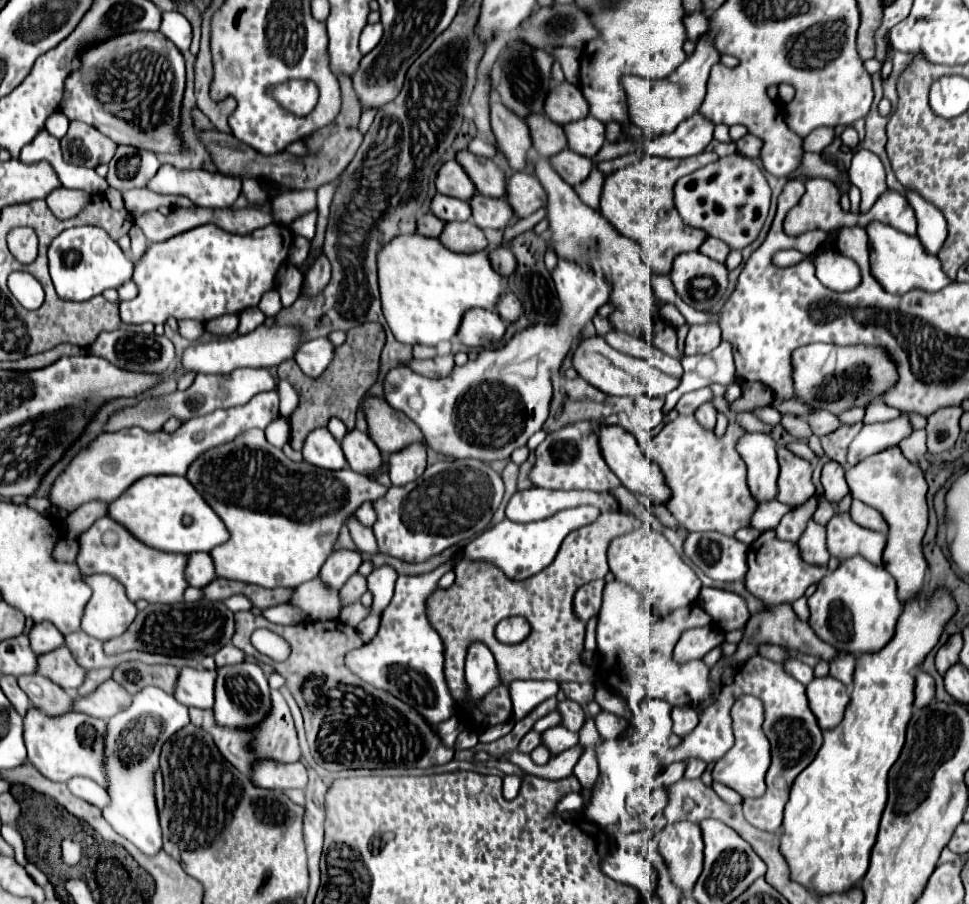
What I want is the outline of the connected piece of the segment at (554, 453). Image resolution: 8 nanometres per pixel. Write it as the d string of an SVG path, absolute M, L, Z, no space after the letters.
M579 421L569 427L563 427L559 431L553 431L547 435L547 439L535 449L537 463L531 471L531 481L537 487L545 489L591 489L591 491L611 491L619 485L619 479L615 473L607 467L599 445L595 427L589 421Z

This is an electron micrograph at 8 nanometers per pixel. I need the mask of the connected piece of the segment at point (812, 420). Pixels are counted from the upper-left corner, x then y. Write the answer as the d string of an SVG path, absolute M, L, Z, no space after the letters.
M813 411L813 413L809 413L807 415L807 423L813 427L813 433L817 437L829 435L829 433L833 433L841 425L841 421L833 413L829 413L829 411Z

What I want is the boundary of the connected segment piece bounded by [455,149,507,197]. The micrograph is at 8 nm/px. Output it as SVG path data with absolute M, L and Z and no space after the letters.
M461 149L455 159L465 167L465 173L469 175L469 179L473 179L477 193L487 197L505 197L507 175L491 159L477 157L467 149Z

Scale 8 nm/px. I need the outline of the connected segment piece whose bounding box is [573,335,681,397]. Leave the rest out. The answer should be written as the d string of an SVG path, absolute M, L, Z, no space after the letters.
M599 335L583 339L579 347L573 351L573 367L587 383L593 383L599 391L605 391L607 395L625 395L625 397L637 397L637 395L649 395L649 397L665 397L669 391L679 387L681 379L671 377L653 365L649 365L645 359L625 355L613 347L607 345L607 341Z

